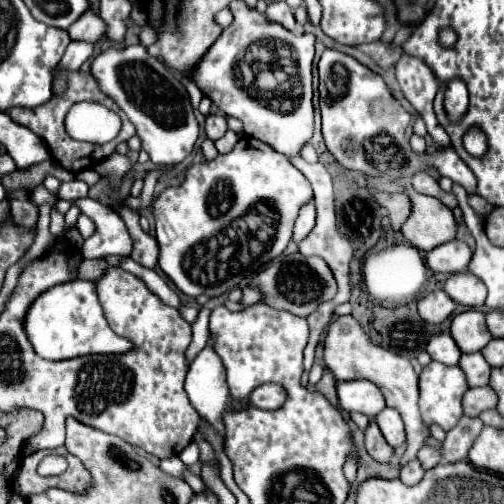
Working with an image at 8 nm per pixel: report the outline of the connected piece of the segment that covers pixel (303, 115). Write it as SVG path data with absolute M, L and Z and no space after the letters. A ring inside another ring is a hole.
M234 2L230 4L230 10L234 14L234 22L224 28L224 32L220 34L220 38L216 40L216 44L202 56L202 60L192 68L194 72L190 72L188 80L194 82L200 92L204 96L208 96L226 116L238 118L244 124L244 132L256 140L266 142L268 146L272 146L276 152L284 154L286 158L294 158L300 154L302 146L310 142L312 134L314 134L314 108L312 108L312 62L314 62L314 34L302 34L302 36L294 36L292 32L288 32L286 28L282 28L276 22L266 20L264 14L260 14L258 10L250 10L244 2ZM258 40L278 40L284 44L284 58L292 58L296 72L300 76L302 82L302 98L298 100L298 106L288 112L274 112L270 110L264 102L250 98L240 86L236 86L236 62L240 60L240 56L244 56L244 52L248 50L250 44L258 42Z

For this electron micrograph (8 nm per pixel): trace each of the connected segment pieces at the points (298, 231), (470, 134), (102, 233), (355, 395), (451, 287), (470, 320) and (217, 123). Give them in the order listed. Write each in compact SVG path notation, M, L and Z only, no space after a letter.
M308 200L298 214L296 226L294 226L294 242L298 244L300 240L304 240L308 236L308 232L314 228L316 224L316 210L314 210L314 200Z
M472 126L463 138L463 146L466 151L474 156L482 156L486 152L486 134L480 126Z
M80 198L74 200L74 204L80 206L80 210L90 216L96 224L96 234L84 240L82 244L82 256L84 258L104 258L108 254L130 254L132 252L132 238L118 214L114 214L110 208L102 206L96 200Z
M350 380L338 384L340 406L348 412L362 412L374 418L386 408L382 392L370 380Z
M460 272L460 274L450 276L444 284L444 290L448 292L452 300L456 300L462 306L470 306L470 308L478 308L478 306L482 308L486 300L486 288L482 280L478 280L470 272Z
M466 310L454 316L452 336L462 352L480 352L492 340L482 310Z
M208 116L206 118L206 134L210 140L218 140L224 136L224 132L228 130L226 126L226 118L224 116Z

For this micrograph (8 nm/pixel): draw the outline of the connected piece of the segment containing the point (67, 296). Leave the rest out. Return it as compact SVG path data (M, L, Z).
M88 280L64 282L40 294L28 310L24 328L36 354L46 360L70 360L86 354L126 354L134 348L128 338L118 336L108 326L96 294L96 282Z

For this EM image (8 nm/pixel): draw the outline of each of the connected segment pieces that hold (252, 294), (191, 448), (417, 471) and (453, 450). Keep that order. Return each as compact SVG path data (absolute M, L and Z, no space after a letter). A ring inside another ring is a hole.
M244 286L244 298L242 298L242 304L246 304L246 306L252 306L252 304L256 304L256 302L260 302L262 300L262 292L260 292L260 288L256 286Z
M192 441L180 454L180 460L186 465L190 466L199 461L200 452L198 445Z
M414 458L414 462L408 462L404 468L402 468L402 474L400 474L400 480L408 486L416 484L418 480L422 480L424 476L424 468L420 466L420 462Z
M462 416L462 420L446 434L446 440L442 442L442 462L460 462L468 458L468 452L474 444L474 440L482 432L482 420Z

